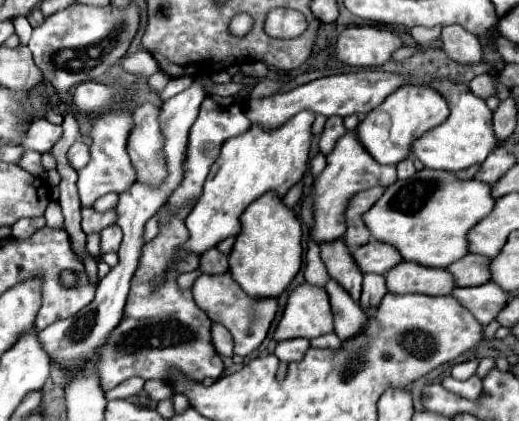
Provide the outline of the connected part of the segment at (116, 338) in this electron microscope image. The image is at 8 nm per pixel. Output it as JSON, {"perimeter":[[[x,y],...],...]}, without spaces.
{"perimeter":[[[194,203],[184,205],[182,209],[170,213],[168,205],[160,209],[160,221],[158,221],[158,235],[148,241],[142,247],[142,261],[132,277],[132,287],[126,301],[126,311],[118,327],[112,331],[108,343],[102,347],[102,357],[98,357],[98,375],[100,385],[104,391],[112,389],[114,385],[130,379],[130,377],[142,377],[148,379],[166,379],[168,369],[178,369],[186,377],[194,381],[204,381],[206,377],[218,379],[224,365],[222,357],[216,353],[210,337],[212,321],[208,315],[194,305],[192,291],[180,291],[176,285],[176,277],[182,271],[194,271],[198,267],[198,257],[188,255],[186,261],[180,261],[178,265],[172,265],[168,279],[162,287],[152,289],[150,279],[156,273],[162,273],[170,265],[170,257],[174,249],[188,239],[184,219],[192,211]]]}

